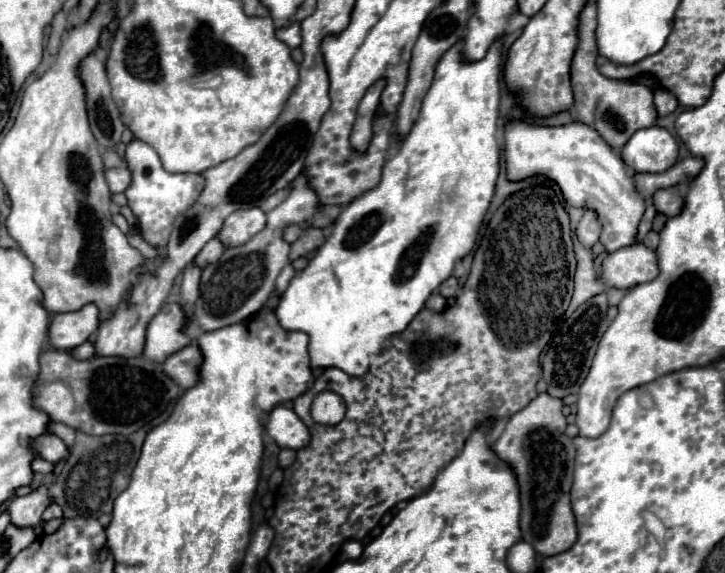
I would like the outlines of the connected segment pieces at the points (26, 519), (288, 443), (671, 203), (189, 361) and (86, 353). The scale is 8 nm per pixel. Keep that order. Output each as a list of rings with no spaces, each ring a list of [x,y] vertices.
[[[40,487],[36,491],[32,491],[26,497],[14,497],[10,501],[10,517],[12,517],[12,525],[16,527],[36,527],[38,523],[42,523],[42,513],[44,509],[50,505],[50,499],[46,495],[46,489]]]
[[[278,405],[274,407],[266,417],[264,425],[268,435],[284,449],[302,449],[310,441],[308,427],[302,423],[302,419],[294,413],[292,407]]]
[[[662,189],[652,197],[656,209],[668,217],[676,217],[684,209],[684,197],[678,195],[676,189]]]
[[[190,345],[164,361],[164,373],[168,373],[168,377],[172,377],[182,389],[190,389],[200,381],[202,361],[204,357],[200,347]]]
[[[86,341],[84,345],[80,345],[80,347],[76,347],[76,349],[72,351],[72,355],[74,355],[76,359],[92,359],[92,357],[96,355],[96,347],[94,347],[94,343],[90,343],[90,341]]]

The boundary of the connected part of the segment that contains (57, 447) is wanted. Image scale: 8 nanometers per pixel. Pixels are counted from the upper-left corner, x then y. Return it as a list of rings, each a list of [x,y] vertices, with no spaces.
[[[46,433],[46,435],[38,437],[36,441],[32,441],[32,445],[38,451],[38,455],[50,463],[60,463],[60,461],[66,461],[70,457],[70,449],[54,433]]]

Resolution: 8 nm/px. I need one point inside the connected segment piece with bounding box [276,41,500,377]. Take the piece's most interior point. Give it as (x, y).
(390, 249)

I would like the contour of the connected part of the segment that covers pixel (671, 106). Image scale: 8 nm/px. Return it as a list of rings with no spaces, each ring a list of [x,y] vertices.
[[[656,89],[656,93],[654,93],[654,105],[658,109],[658,115],[664,117],[664,115],[672,113],[678,107],[678,99],[676,99],[674,93],[670,93],[666,89]]]

